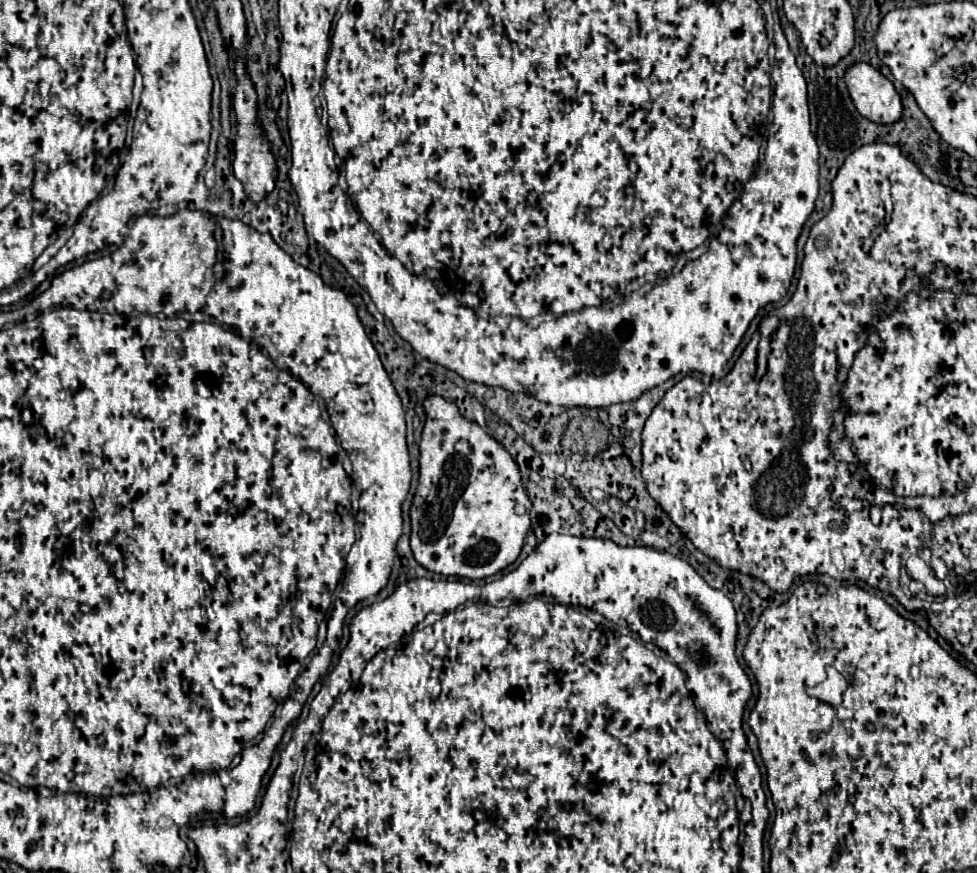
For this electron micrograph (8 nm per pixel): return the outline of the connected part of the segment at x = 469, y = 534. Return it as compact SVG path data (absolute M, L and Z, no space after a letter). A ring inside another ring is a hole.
M429 395L425 397L423 401L423 407L425 407L425 427L423 427L423 437L421 437L421 459L419 459L419 485L417 485L417 493L415 493L415 499L413 499L413 507L411 507L411 549L413 549L413 555L417 559L419 565L423 565L425 569L433 571L433 573L441 573L441 575L457 575L457 577L467 577L467 579L483 579L483 577L491 577L499 571L503 571L505 567L509 567L511 563L515 563L515 559L519 557L521 553L521 547L525 543L525 535L529 531L529 509L531 509L531 501L527 497L527 491L525 491L525 485L523 485L523 477L521 477L521 471L519 471L519 465L517 461L513 459L513 455L497 441L493 439L491 435L487 435L477 423L465 419L457 405L439 397L439 395ZM521 503L525 507L525 513L523 515L517 515L515 513L515 505Z

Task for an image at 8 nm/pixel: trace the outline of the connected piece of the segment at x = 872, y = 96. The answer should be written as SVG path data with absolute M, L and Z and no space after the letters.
M853 63L845 71L845 83L857 111L875 123L895 123L901 115L901 97L893 83L869 63Z

